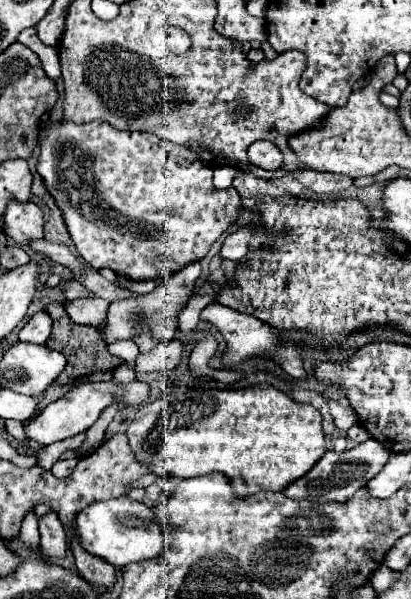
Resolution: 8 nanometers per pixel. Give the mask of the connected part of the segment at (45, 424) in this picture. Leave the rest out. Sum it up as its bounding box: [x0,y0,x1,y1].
[24,378,150,446]

